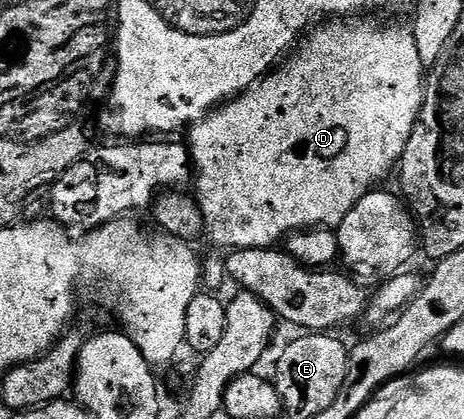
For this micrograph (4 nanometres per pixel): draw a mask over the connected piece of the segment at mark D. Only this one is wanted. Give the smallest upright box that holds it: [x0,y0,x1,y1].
[186,20,425,248]

